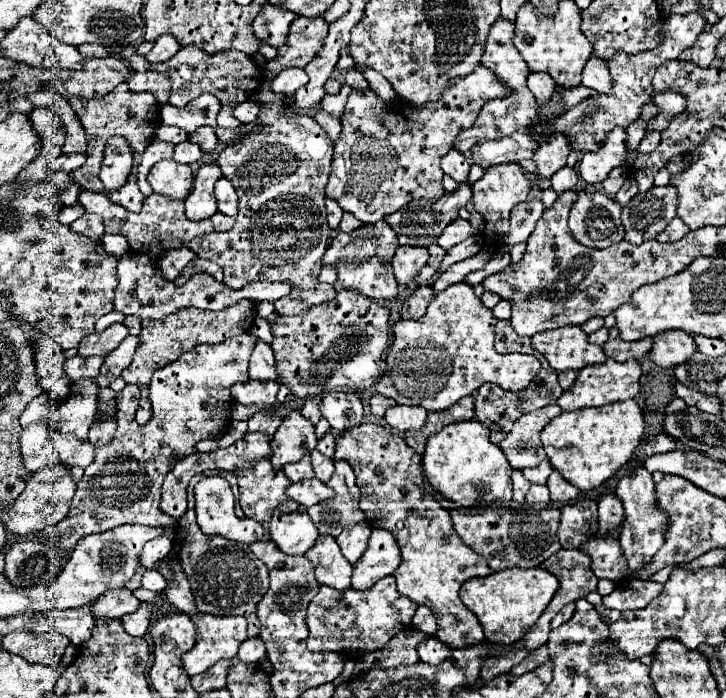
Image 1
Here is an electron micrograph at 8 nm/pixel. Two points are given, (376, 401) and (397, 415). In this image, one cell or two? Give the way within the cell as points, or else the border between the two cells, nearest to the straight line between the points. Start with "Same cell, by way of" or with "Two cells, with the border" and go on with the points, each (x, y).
Two cells, with the border (383, 422), (386, 410), (388, 408), (391, 408), (392, 406), (397, 405)

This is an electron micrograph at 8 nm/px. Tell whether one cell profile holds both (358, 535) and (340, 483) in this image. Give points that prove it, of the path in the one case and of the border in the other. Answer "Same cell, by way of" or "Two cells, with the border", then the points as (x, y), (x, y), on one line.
Two cells, with the border (335, 537), (338, 537), (343, 529), (349, 528), (351, 527), (351, 525), (358, 525), (366, 522)

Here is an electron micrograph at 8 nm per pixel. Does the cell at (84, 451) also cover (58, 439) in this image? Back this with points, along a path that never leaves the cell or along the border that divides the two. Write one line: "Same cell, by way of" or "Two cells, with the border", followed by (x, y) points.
Same cell, by way of (71, 448)

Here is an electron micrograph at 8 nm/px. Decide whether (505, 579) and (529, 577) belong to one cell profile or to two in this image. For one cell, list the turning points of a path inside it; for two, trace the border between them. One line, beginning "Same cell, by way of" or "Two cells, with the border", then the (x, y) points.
Same cell, by way of (516, 587)

